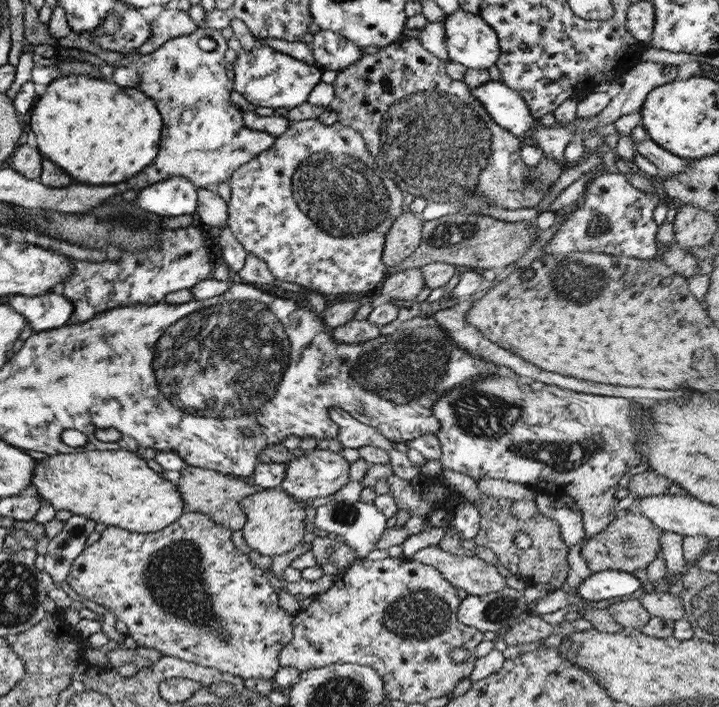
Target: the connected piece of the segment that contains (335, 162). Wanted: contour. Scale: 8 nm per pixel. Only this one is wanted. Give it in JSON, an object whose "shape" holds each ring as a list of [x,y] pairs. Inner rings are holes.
{"shape":[[[318,119],[293,121],[279,136],[276,136],[269,148],[254,156],[249,162],[238,166],[229,176],[227,182],[230,188],[230,199],[226,203],[228,208],[226,225],[246,253],[249,252],[265,262],[273,278],[281,280],[281,282],[291,282],[291,284],[310,288],[321,295],[343,294],[345,292],[367,295],[375,287],[375,284],[385,276],[386,268],[381,262],[384,236],[393,221],[403,211],[404,206],[401,204],[401,200],[403,200],[404,194],[391,180],[381,177],[379,168],[373,156],[369,154],[364,140],[351,127],[337,123],[325,125]]]}

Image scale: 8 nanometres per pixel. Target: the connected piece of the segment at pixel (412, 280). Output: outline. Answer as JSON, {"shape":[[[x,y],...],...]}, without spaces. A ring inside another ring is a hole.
{"shape":[[[418,268],[397,271],[385,279],[380,290],[380,298],[412,300],[424,287],[424,278]]]}

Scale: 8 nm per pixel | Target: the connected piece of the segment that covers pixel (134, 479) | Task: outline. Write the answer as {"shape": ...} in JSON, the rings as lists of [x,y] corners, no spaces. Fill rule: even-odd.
{"shape":[[[122,449],[89,450],[75,452],[75,454],[45,456],[42,460],[36,460],[30,486],[35,487],[36,495],[40,500],[51,504],[56,512],[67,510],[71,512],[71,515],[85,516],[95,523],[117,526],[129,532],[141,534],[155,532],[179,519],[181,514],[185,514],[185,508],[176,486],[163,479],[159,475],[159,469],[151,463],[147,463],[133,451]]]}

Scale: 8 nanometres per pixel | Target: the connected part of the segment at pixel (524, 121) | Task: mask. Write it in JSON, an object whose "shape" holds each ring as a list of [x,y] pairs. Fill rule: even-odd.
{"shape":[[[489,81],[470,93],[481,103],[491,120],[511,134],[522,138],[528,128],[537,123],[528,111],[520,96],[499,81]]]}

